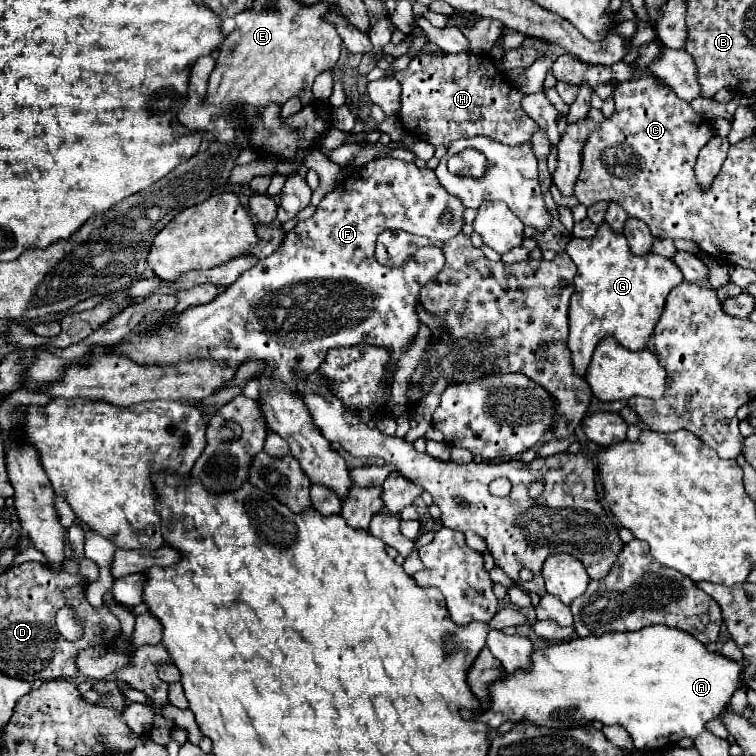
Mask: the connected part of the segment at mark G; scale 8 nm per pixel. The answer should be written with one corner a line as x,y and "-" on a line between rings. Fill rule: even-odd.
601,224
593,238
573,238
567,244
567,254
577,266
575,292
569,304
569,350
579,376
591,362
593,350
607,334
621,340
625,348
643,350
651,336
667,294
683,282
683,274
669,258
657,254
635,256
623,234

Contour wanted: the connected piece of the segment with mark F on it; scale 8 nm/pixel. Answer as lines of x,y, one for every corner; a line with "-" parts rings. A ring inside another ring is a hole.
375,158
357,170
351,186
337,186
317,206
315,214
285,234
279,250
259,260
255,268
243,272
223,294
213,302
187,308
171,328
161,328
155,336
137,336
127,344
115,348
117,356
127,356
139,364
175,364
181,360
223,360
231,366
241,366
251,360
265,360
275,380
291,388
291,376
295,372
315,372
323,362
327,350
335,346
351,344
377,344
393,348
393,362
389,370
395,370
399,354
411,344
417,334
419,318
415,312
419,291
424,283
443,270
445,256
437,246
425,246
417,250
401,267
387,267
375,260
377,236
385,230
405,230
409,234
427,236
431,240
449,240
461,232
463,204
455,200
439,184
437,176
429,168
417,168
413,162
-
443,214
451,214
447,224
441,222

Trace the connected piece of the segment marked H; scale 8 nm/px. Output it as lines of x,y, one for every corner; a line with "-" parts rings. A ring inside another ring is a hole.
471,52
417,56
395,78
401,84
401,108
397,116
403,128
433,146
449,146
453,140
473,136
487,136
509,146
525,144
539,130
521,108
525,94
511,86
489,56

